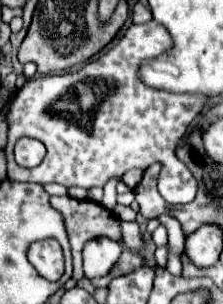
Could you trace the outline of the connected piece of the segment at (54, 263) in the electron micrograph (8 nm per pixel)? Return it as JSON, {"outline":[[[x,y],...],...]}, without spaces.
{"outline":[[[37,241],[27,249],[27,257],[31,265],[47,279],[47,281],[59,281],[63,275],[63,253],[57,241]]]}

